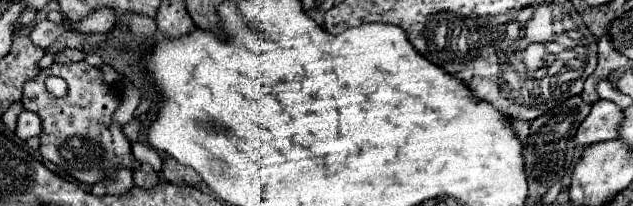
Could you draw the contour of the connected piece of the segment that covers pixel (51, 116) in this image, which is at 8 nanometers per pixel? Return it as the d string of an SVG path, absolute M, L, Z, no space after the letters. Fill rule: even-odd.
M85 61L69 65L53 63L51 67L43 69L35 79L25 83L21 103L25 109L37 113L43 121L43 131L39 135L39 153L43 155L43 159L65 169L77 181L93 185L101 181L113 167L127 167L129 163L131 169L137 169L137 161L131 155L131 143L125 139L123 129L111 121L111 115L119 105L119 95L103 85L101 71L97 67L91 67ZM49 75L57 75L67 81L69 93L63 99L53 97L45 89L45 79Z

